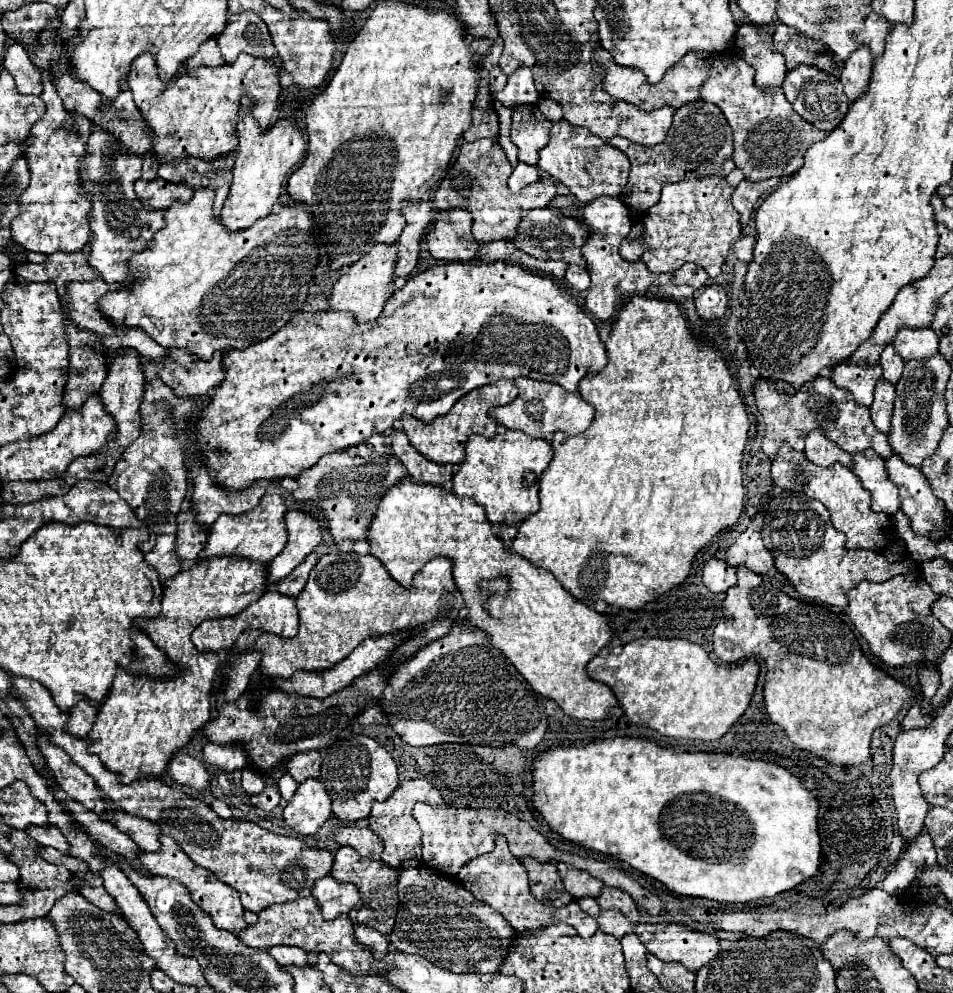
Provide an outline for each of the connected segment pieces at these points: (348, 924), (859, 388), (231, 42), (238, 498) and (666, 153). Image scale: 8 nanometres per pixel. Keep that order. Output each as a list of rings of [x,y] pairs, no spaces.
[[[312,895],[302,897],[298,901],[272,905],[268,909],[260,911],[258,923],[248,925],[246,931],[238,933],[238,937],[242,939],[242,943],[256,947],[256,949],[268,949],[272,945],[298,945],[310,953],[324,951],[336,965],[346,967],[352,973],[368,973],[370,969],[376,967],[376,961],[370,955],[370,951],[364,951],[362,947],[358,947],[354,929],[352,929],[352,921],[348,919],[348,915],[340,915],[334,921],[326,921],[322,917],[320,905],[316,903],[316,899]]]
[[[840,363],[832,371],[832,381],[848,389],[858,405],[870,405],[874,397],[874,385],[882,377],[882,367],[876,363],[874,367],[860,367],[860,365],[848,365]]]
[[[252,11],[240,13],[236,21],[230,21],[228,27],[216,37],[216,43],[226,63],[236,61],[236,55],[240,55],[242,51],[250,55],[264,55],[264,57],[278,55],[266,23]]]
[[[202,465],[200,473],[194,479],[194,495],[192,501],[196,505],[198,521],[210,527],[220,513],[246,513],[258,505],[262,495],[268,493],[268,487],[272,481],[260,479],[254,481],[250,487],[240,491],[228,491],[226,487],[220,487],[208,473],[208,467]]]
[[[702,99],[676,109],[666,141],[654,147],[642,147],[624,137],[610,137],[604,141],[608,141],[612,147],[618,147],[630,157],[632,169],[628,183],[624,187],[624,195],[620,195],[620,199],[628,207],[636,209],[638,205],[640,211],[646,211],[648,207],[658,203],[660,189],[666,183],[676,183],[680,179],[690,179],[690,177],[708,177],[708,175],[726,177],[734,169],[730,125],[720,107]]]

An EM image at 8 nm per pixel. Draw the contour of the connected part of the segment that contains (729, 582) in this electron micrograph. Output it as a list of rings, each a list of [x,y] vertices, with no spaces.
[[[710,557],[702,569],[702,583],[712,593],[726,593],[736,583],[736,567],[716,557]]]

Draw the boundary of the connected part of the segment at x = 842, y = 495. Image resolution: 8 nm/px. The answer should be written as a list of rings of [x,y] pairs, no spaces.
[[[784,443],[772,461],[772,481],[776,487],[806,493],[808,497],[824,503],[824,507],[830,511],[832,525],[838,531],[846,533],[846,549],[886,549],[890,541],[890,517],[886,513],[872,511],[870,493],[862,487],[860,479],[856,479],[856,475],[848,467],[840,463],[818,467],[808,461],[804,453],[798,453],[788,443]]]

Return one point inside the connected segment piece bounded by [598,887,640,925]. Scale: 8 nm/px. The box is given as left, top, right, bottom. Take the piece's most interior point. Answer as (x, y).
(610, 898)

